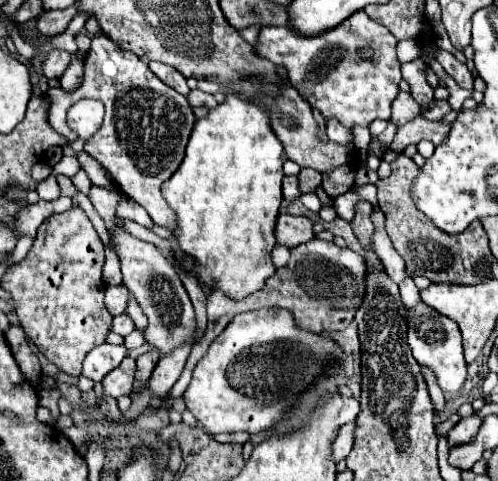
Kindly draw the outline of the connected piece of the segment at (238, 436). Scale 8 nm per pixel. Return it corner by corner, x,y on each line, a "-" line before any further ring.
247,432
222,433
215,435
214,439
220,443
246,443
250,439
250,435

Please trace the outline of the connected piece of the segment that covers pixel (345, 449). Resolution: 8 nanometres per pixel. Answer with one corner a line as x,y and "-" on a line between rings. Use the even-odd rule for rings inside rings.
354,421
340,427
338,437
336,437
336,441
334,441
334,459
336,459
336,461
346,459
348,453
352,451
352,447
354,447
354,427
356,427

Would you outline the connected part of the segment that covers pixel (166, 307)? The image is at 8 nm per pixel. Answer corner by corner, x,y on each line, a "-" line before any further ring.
118,227
112,235
112,245
122,263
124,285
136,295
140,307
144,309
144,313
148,317
146,341
164,355
166,351
174,349
174,345
186,341
190,337
190,331
194,329
196,317
194,317
190,297
188,297
176,269
172,267
172,263
152,243
144,243
140,239
128,235
122,227

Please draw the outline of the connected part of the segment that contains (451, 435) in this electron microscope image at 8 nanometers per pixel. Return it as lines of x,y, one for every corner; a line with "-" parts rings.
470,415
466,419
460,419
460,423
456,423
450,431
448,431
448,443
452,445
460,445
460,443
470,443
478,429
482,425
482,419
478,415

